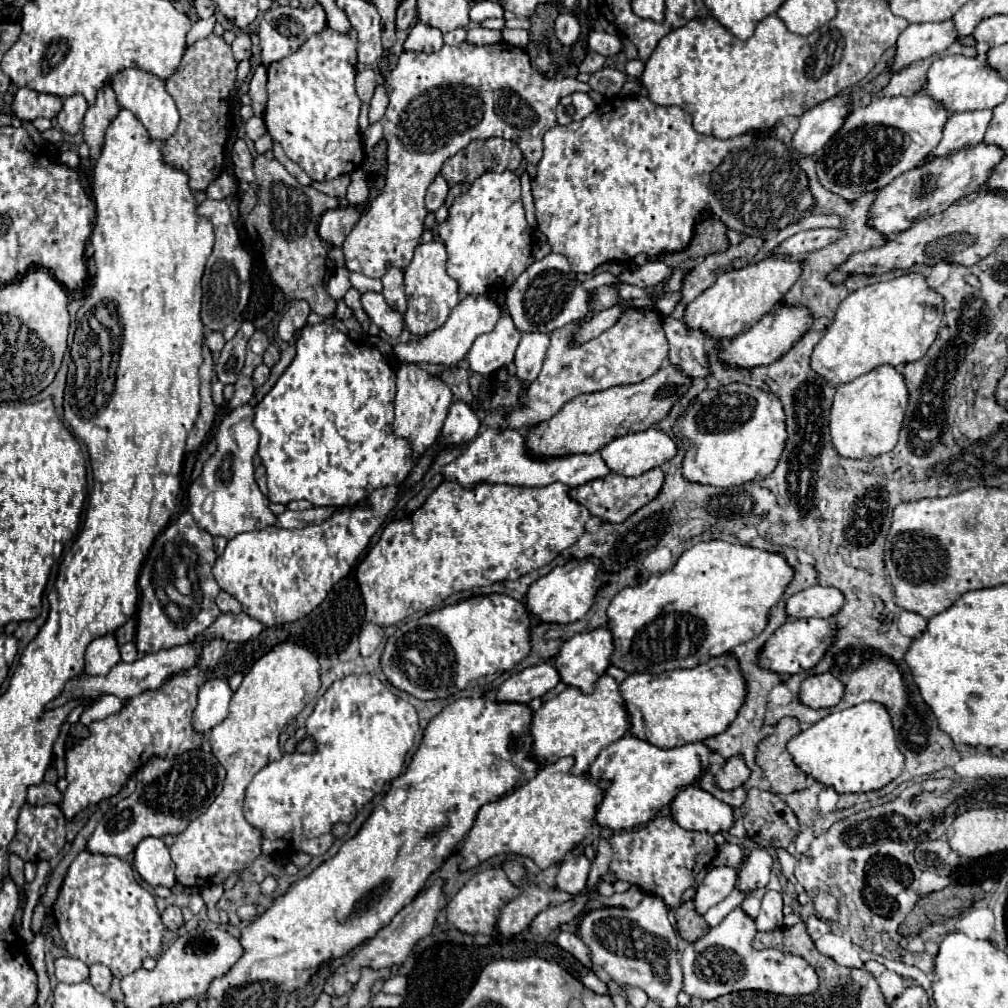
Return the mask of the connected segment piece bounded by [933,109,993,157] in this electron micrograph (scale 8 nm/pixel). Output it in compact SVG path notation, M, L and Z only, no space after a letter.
M991 109L951 113L951 117L943 129L943 139L935 147L933 155L943 157L943 155L951 155L963 147L981 143L985 137L985 131L989 127L991 117L993 117Z

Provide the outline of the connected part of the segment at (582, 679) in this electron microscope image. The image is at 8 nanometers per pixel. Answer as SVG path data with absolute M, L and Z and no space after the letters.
M599 627L587 633L579 633L573 635L559 651L559 655L555 657L555 667L561 675L561 681L571 685L571 687L579 687L583 693L591 693L595 691L595 683L601 675L605 675L609 663L611 663L611 655L613 655L613 635L607 627Z

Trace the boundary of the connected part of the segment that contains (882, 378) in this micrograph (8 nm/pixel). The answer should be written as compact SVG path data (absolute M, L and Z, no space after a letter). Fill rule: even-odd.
M881 365L845 385L837 387L831 407L831 439L839 455L849 459L867 459L891 451L905 417L909 391L903 373L897 367Z

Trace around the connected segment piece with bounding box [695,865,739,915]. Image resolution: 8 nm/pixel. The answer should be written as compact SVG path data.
M725 865L713 867L697 887L697 895L695 895L697 911L705 915L709 907L721 903L737 887L737 875L739 875L739 867L725 867Z

